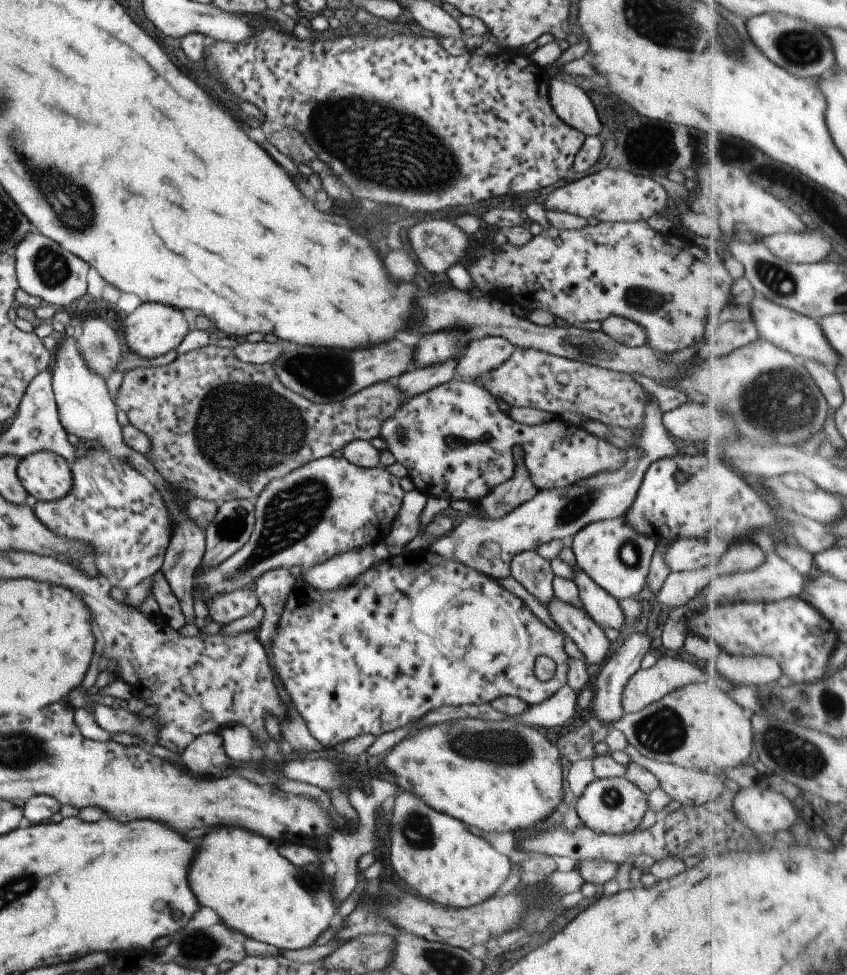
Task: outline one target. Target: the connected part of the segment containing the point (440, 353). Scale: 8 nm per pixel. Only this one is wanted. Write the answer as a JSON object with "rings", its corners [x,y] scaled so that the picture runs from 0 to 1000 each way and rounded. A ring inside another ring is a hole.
{"rings":[[[516,341],[509,345],[499,345],[492,349],[492,359],[490,359],[490,371],[492,375],[502,375],[502,373],[511,373],[518,369],[525,369],[530,365],[535,365],[537,361],[542,361],[549,355],[549,349],[540,345],[540,341]]]}

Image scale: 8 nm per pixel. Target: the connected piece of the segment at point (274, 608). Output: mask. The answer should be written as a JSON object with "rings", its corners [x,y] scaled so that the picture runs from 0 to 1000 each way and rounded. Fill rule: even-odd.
{"rings":[[[320,584],[306,591],[296,603],[311,626],[302,652],[314,670],[320,667],[338,613],[351,597],[352,594],[344,591],[339,584]]]}

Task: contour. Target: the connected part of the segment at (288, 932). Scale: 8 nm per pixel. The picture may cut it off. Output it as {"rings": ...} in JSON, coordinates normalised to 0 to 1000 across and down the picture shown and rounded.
{"rings":[[[256,847],[244,851],[233,870],[223,892],[221,905],[235,929],[247,929],[270,954],[281,954],[292,962],[314,966],[328,974],[346,974],[364,971],[386,952],[396,947],[399,930],[391,929],[391,905],[381,901],[379,887],[351,890],[329,878],[325,864],[318,864],[313,857],[301,853],[277,849],[277,847]]]}

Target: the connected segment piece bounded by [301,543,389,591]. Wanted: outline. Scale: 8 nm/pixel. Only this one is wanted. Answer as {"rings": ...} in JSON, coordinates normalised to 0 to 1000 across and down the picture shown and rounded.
{"rings":[[[452,557],[410,565],[355,588],[355,595],[373,606],[406,604],[436,582],[455,574],[456,568],[459,570]]]}

